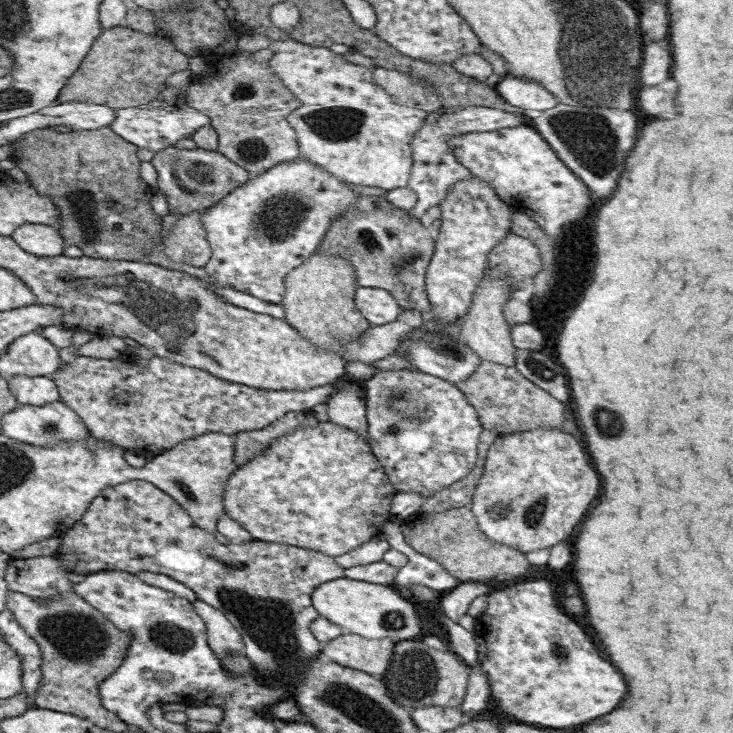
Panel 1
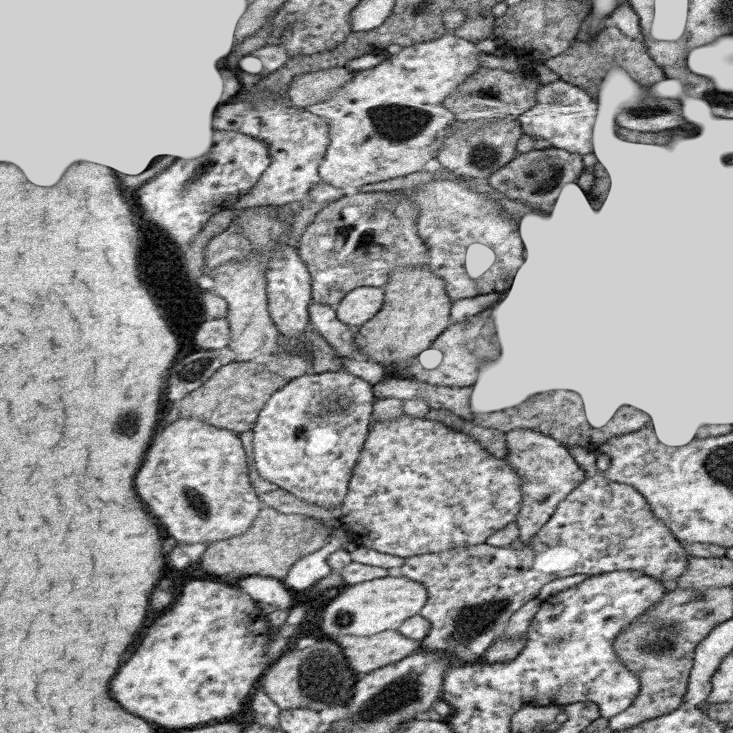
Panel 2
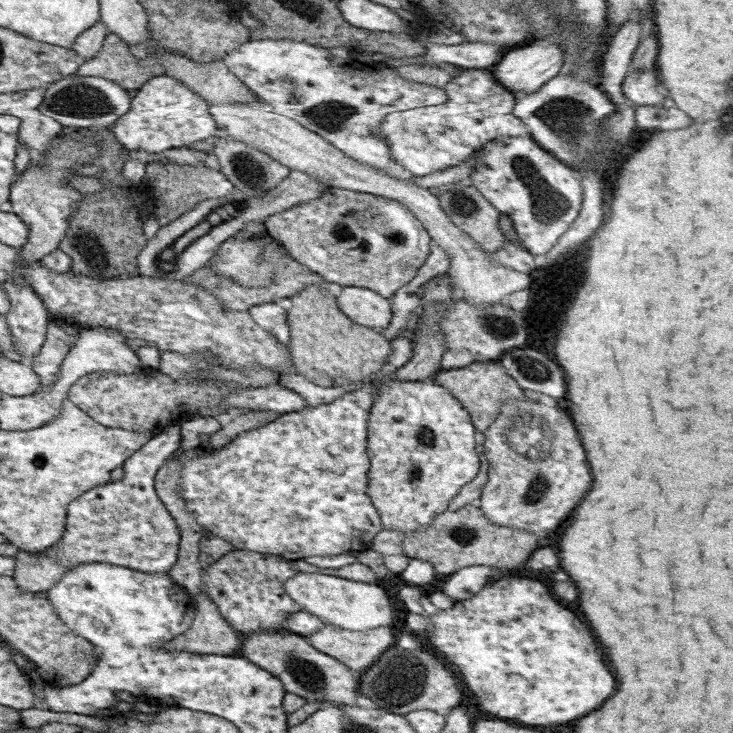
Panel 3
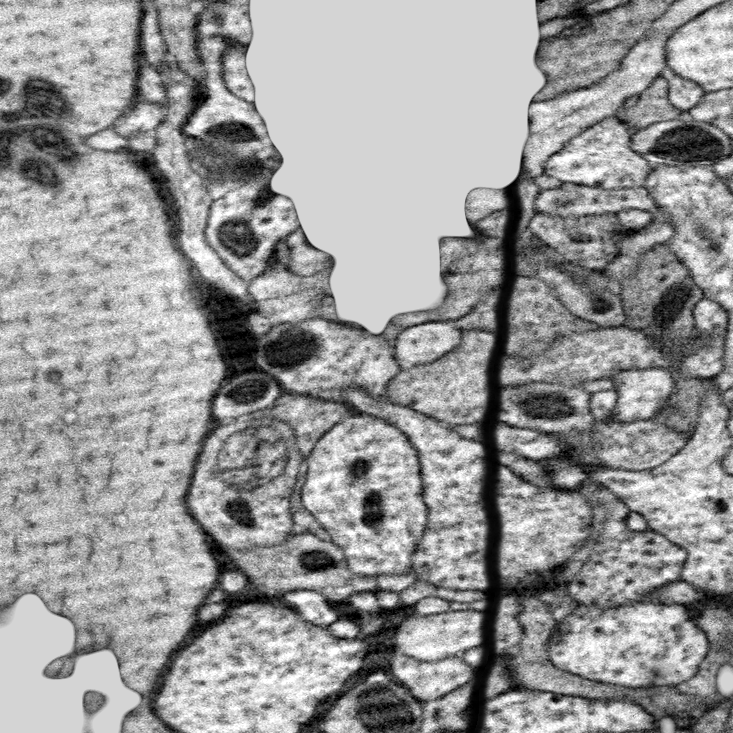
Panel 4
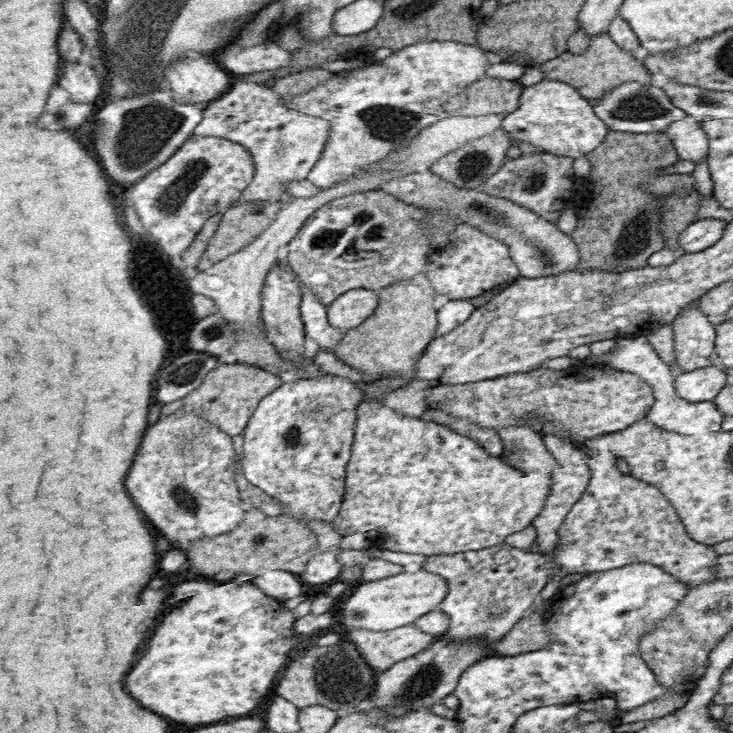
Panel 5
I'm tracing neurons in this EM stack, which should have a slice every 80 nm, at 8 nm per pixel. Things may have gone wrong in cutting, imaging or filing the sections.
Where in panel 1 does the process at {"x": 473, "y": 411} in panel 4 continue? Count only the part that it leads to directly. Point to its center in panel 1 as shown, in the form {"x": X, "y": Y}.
{"x": 318, "y": 300}

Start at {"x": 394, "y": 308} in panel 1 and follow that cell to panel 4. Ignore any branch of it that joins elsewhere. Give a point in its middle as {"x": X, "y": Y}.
{"x": 417, "y": 345}

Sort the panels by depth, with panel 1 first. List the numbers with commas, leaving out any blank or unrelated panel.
1, 2, 5, 3, 4

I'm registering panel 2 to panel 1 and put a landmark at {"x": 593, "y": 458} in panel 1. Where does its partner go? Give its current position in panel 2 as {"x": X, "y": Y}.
{"x": 139, "y": 458}

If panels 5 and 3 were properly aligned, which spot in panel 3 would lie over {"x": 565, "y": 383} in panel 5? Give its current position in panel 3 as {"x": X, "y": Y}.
{"x": 155, "y": 380}

